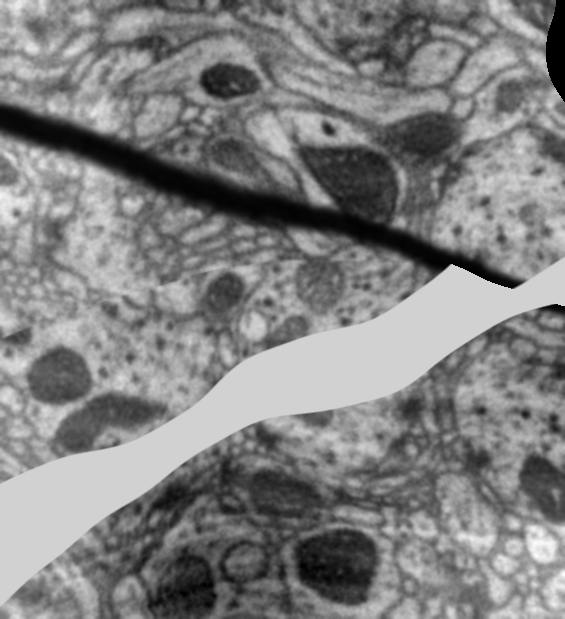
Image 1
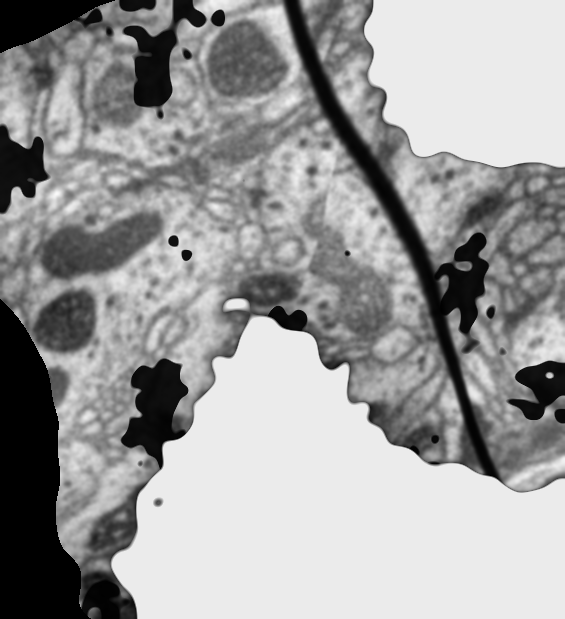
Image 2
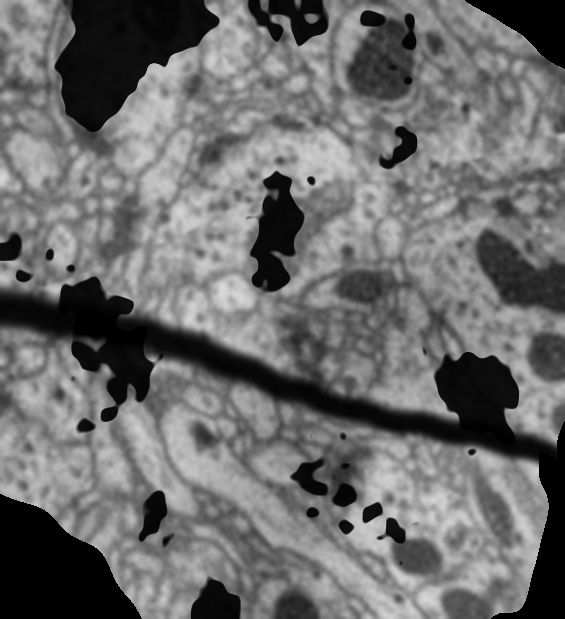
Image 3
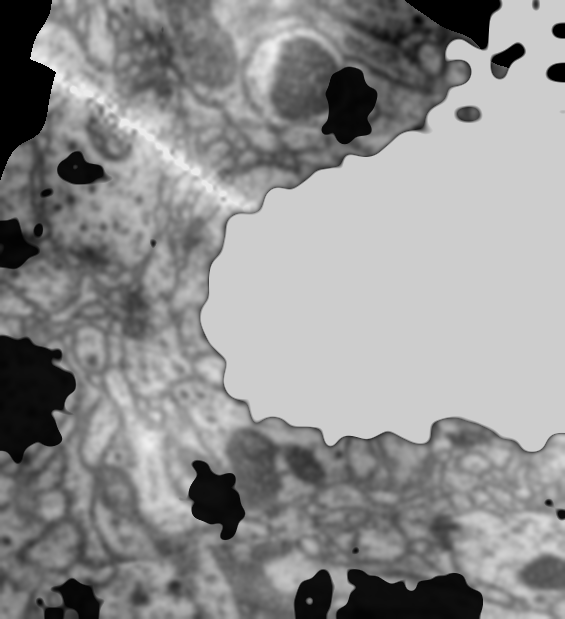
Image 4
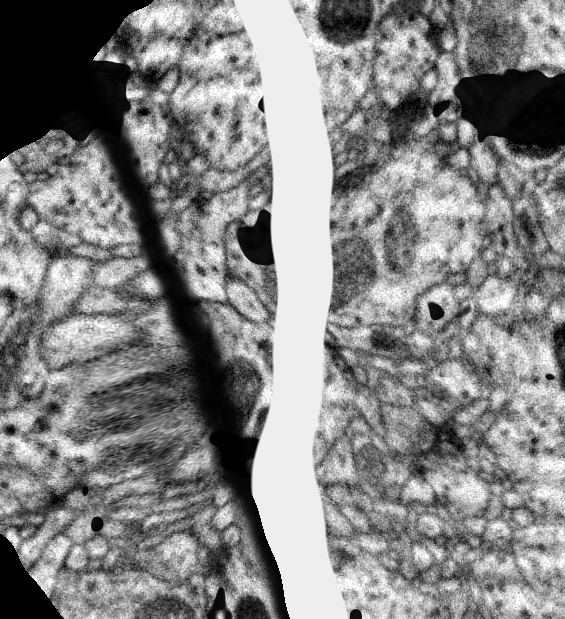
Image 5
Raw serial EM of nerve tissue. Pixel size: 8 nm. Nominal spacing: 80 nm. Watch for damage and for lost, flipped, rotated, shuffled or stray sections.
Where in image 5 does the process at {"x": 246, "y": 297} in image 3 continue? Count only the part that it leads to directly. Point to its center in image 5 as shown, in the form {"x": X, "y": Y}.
{"x": 242, "y": 298}

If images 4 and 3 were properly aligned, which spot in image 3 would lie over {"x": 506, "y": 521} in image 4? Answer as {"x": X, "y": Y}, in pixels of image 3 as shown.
{"x": 411, "y": 485}

